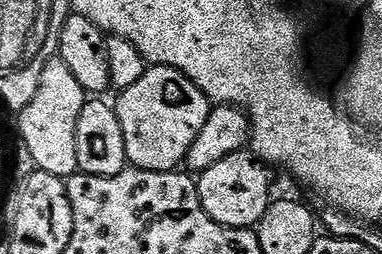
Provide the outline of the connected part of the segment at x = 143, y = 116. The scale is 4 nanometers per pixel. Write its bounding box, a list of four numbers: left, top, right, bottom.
[113,64,213,172]

